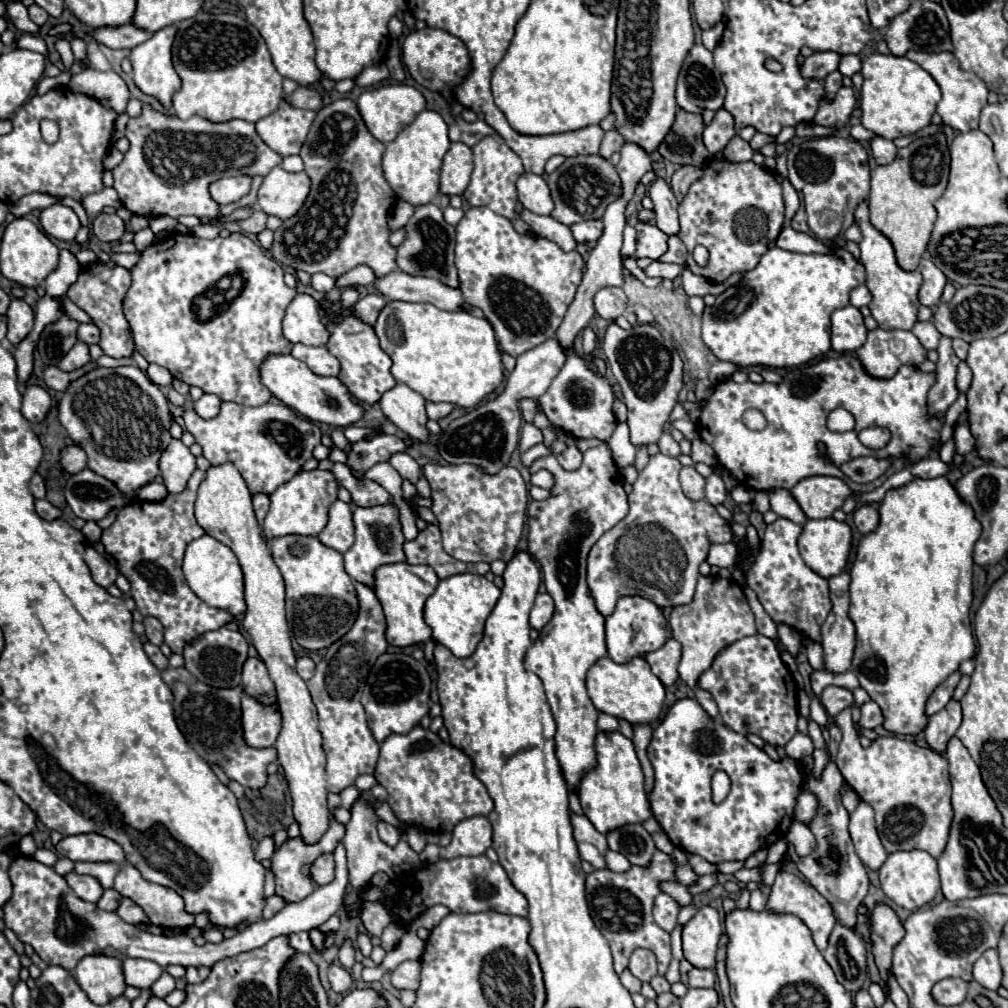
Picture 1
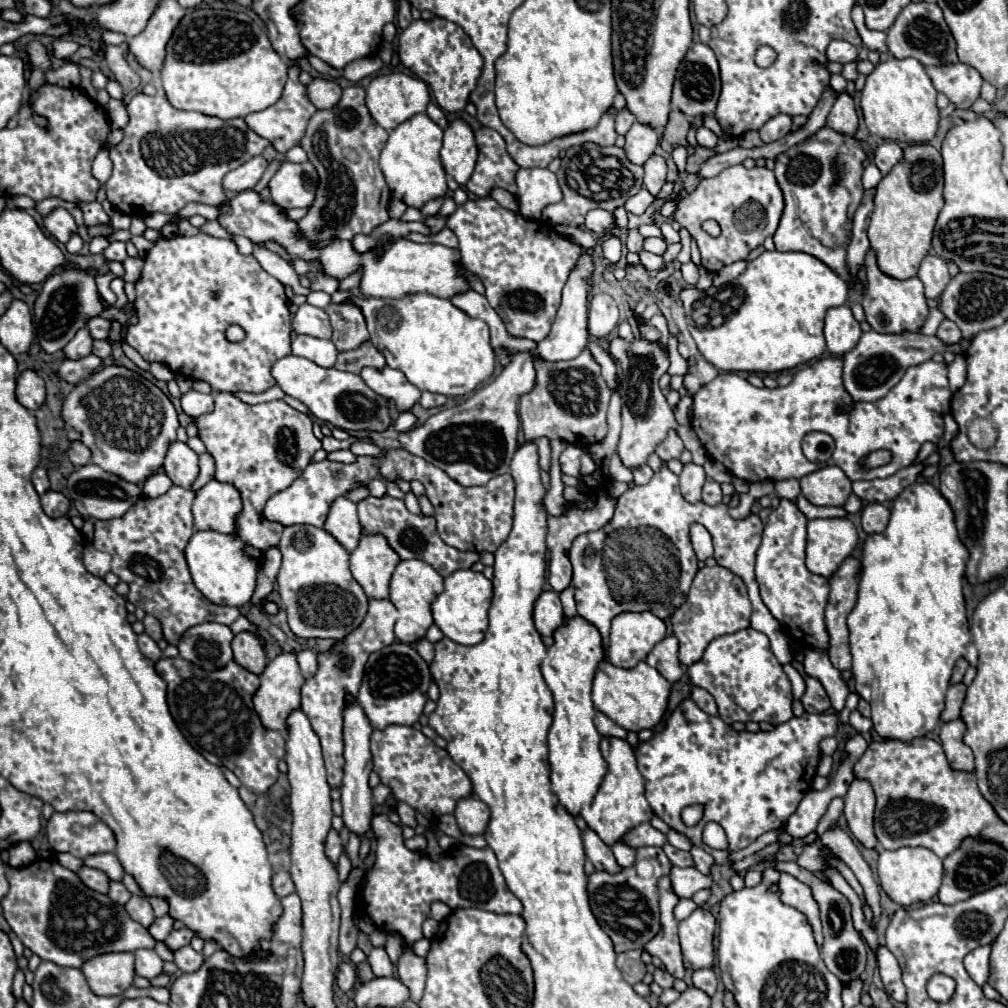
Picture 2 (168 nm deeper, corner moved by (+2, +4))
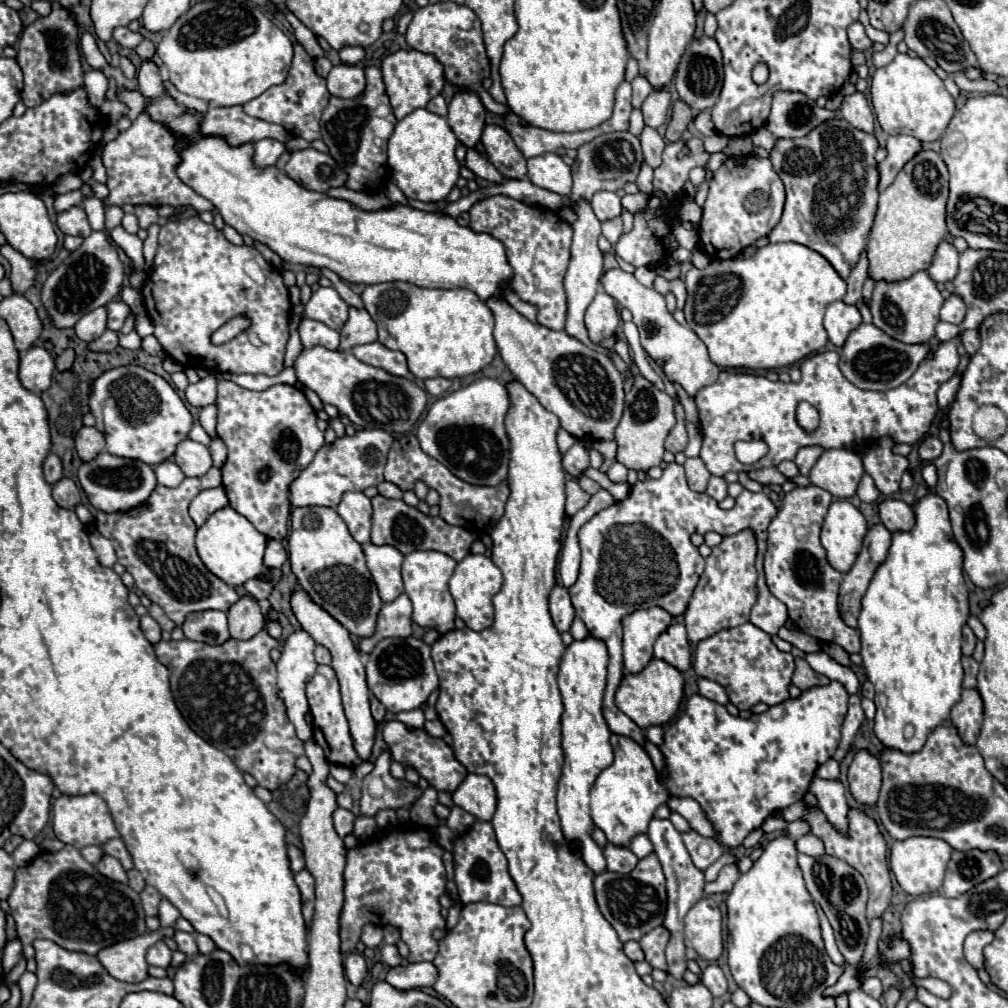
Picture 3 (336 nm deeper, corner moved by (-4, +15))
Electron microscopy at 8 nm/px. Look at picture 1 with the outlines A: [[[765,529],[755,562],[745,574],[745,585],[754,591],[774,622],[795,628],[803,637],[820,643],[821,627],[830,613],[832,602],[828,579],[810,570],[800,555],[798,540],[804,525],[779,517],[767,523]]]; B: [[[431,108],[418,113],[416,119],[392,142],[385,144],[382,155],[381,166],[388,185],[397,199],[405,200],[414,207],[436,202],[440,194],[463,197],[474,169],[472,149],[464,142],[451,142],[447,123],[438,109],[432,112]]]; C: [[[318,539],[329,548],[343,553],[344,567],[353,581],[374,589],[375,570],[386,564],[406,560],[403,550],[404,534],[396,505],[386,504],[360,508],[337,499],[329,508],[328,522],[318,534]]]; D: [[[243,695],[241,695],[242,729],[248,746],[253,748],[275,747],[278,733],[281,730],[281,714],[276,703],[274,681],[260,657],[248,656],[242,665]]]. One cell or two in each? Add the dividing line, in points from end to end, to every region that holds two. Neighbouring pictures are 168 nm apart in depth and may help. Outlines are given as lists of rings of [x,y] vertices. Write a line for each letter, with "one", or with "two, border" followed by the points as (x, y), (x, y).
A: one
B: two, border (451, 142), (443, 155), (440, 166), (438, 181), (438, 191), (440, 193)
C: two, border (353, 506), (354, 540), (352, 545), (343, 553)
D: two, border (243, 693), (253, 695), (263, 703), (275, 702)

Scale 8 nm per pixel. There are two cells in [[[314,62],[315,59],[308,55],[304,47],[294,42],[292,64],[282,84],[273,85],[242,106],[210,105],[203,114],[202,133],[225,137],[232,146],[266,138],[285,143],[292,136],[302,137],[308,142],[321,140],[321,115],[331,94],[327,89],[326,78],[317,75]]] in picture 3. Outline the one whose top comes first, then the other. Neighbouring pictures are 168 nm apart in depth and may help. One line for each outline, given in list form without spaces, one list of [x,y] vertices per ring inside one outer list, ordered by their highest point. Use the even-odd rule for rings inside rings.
[[[298,42],[293,44],[293,59],[286,79],[280,85],[273,85],[264,93],[242,105],[247,115],[282,125],[292,136],[302,137],[308,142],[321,140],[321,115],[330,100],[326,78],[317,75],[314,67],[315,59],[310,57]]]
[[[210,105],[203,115],[202,133],[225,137],[232,146],[266,138],[285,143],[292,138],[292,134],[282,125],[268,123],[268,121],[247,115],[240,105]]]

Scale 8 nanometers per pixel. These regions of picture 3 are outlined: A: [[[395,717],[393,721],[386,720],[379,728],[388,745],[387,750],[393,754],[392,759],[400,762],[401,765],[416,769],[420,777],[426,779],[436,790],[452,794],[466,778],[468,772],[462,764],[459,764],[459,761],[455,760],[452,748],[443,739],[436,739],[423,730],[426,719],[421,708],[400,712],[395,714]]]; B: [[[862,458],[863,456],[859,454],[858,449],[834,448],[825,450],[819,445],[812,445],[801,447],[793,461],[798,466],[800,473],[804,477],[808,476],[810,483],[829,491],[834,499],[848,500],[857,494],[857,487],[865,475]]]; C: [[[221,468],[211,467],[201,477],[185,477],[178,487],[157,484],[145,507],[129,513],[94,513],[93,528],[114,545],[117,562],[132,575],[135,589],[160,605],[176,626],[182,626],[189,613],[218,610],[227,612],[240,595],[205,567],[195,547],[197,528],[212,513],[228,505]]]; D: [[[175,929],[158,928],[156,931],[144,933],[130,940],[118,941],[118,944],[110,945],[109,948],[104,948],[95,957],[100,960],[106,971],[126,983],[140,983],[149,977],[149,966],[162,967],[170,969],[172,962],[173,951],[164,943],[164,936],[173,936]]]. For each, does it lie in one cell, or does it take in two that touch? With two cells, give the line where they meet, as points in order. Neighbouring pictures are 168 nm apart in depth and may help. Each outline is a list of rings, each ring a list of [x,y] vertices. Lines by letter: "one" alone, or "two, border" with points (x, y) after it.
A: two, border (395, 719), (403, 722), (411, 730), (422, 730)
B: two, border (825, 450), (815, 460), (808, 475)
C: two, border (222, 486), (205, 488), (189, 503), (188, 514), (197, 527)
D: two, border (162, 940), (158, 940), (146, 952), (145, 959), (149, 965)

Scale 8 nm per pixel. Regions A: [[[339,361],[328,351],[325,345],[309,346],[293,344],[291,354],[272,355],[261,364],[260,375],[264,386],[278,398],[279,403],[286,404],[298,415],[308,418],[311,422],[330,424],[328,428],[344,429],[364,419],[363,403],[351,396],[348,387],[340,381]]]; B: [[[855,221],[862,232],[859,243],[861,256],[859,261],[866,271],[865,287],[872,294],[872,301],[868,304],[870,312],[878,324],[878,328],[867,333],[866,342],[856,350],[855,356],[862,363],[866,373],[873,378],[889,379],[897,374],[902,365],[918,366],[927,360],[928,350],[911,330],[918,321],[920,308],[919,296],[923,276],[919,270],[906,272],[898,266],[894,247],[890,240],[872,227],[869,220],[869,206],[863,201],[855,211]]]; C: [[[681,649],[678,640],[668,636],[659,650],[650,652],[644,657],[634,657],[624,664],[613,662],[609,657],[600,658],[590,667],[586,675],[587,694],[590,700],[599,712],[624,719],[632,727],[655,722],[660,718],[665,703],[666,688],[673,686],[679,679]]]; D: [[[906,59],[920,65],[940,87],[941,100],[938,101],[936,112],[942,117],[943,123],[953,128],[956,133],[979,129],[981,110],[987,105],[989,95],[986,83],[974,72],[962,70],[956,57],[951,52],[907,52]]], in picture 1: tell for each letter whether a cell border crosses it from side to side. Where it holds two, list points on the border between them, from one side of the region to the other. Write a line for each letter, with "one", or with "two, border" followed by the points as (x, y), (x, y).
A: two, border (290, 355), (301, 359), (319, 375), (333, 375), (337, 377)
B: two, border (878, 327), (885, 329), (908, 329), (910, 331)
C: two, border (643, 657), (651, 671), (666, 687)
D: one

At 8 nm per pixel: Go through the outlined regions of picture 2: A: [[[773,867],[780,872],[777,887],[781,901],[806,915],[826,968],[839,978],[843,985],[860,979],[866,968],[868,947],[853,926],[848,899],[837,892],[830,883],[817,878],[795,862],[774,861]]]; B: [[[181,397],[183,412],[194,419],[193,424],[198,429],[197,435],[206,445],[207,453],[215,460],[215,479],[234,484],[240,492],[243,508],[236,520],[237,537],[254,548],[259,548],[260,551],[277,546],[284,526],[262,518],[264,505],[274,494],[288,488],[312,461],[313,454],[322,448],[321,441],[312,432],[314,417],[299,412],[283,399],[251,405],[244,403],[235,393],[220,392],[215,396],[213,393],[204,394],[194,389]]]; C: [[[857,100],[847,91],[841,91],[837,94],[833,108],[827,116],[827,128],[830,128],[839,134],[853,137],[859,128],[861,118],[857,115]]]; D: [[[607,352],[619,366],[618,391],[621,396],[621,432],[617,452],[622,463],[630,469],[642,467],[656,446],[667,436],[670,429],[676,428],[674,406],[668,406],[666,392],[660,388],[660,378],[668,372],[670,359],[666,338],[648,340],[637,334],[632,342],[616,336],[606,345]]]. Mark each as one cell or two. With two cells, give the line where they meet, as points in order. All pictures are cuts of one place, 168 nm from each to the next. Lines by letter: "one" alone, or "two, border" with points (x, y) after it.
A: two, border (780, 873), (790, 873), (809, 885), (819, 908), (822, 927), (820, 947)
B: two, border (216, 396), (213, 408), (194, 419)
C: one
D: one

